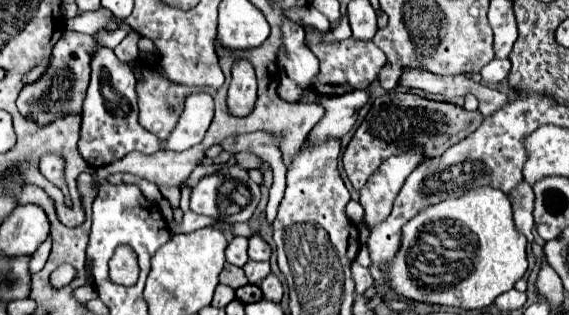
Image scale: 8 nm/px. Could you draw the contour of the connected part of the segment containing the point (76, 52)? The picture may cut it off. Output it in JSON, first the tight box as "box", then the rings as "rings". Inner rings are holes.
{"box":[17,31,99,125],"rings":[[[65,31],[65,35],[59,39],[59,43],[55,43],[51,51],[51,67],[47,67],[43,79],[39,79],[39,83],[29,83],[21,89],[17,97],[19,113],[27,119],[33,119],[39,125],[49,125],[65,115],[77,115],[81,111],[85,91],[89,85],[89,73],[91,73],[89,61],[97,47],[99,45],[91,35]]]}

